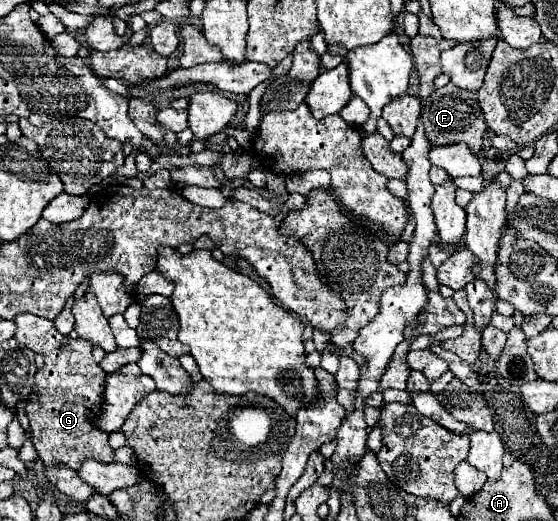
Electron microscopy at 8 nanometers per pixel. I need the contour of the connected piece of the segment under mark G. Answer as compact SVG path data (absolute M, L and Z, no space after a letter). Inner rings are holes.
M30 313L16 315L16 339L26 343L34 353L44 355L44 367L36 373L34 389L38 399L28 401L26 413L30 417L32 441L44 465L68 465L78 469L86 459L100 463L114 461L114 449L108 445L108 435L92 425L92 417L100 413L104 403L106 373L100 371L92 359L92 343L84 339L70 339L52 325L50 319Z

